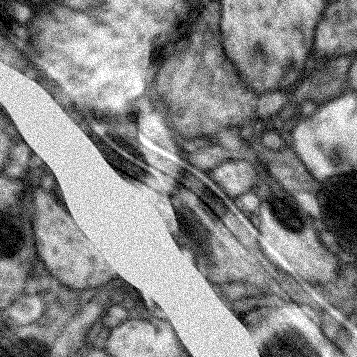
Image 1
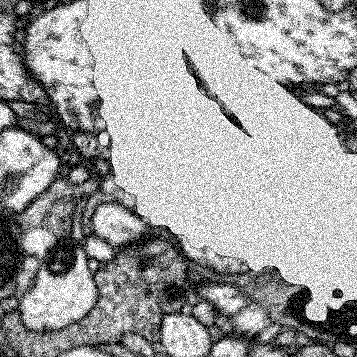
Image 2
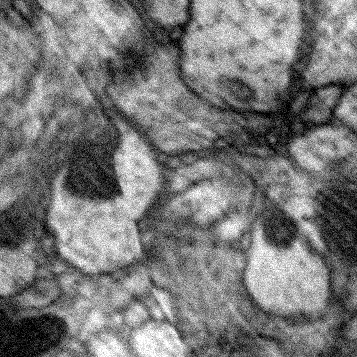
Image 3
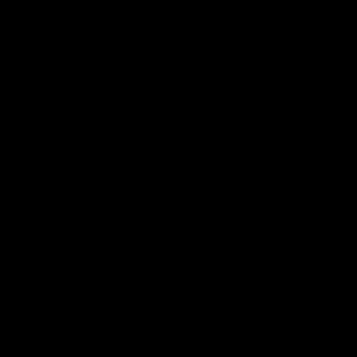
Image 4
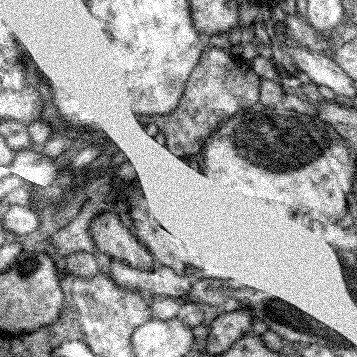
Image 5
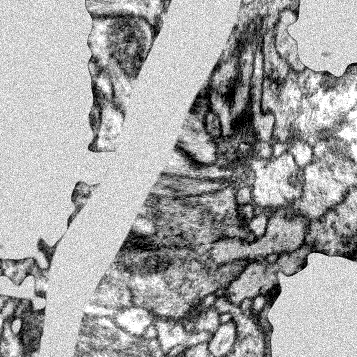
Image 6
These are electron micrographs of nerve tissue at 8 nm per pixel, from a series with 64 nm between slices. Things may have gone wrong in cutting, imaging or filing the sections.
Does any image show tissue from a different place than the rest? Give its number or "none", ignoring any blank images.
6

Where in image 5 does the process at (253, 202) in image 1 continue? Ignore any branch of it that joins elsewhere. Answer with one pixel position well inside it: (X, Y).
(85, 265)

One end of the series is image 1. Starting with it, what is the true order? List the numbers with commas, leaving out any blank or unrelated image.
1, 2, 3, 5

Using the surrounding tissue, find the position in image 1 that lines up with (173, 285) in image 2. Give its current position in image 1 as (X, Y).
(185, 220)

